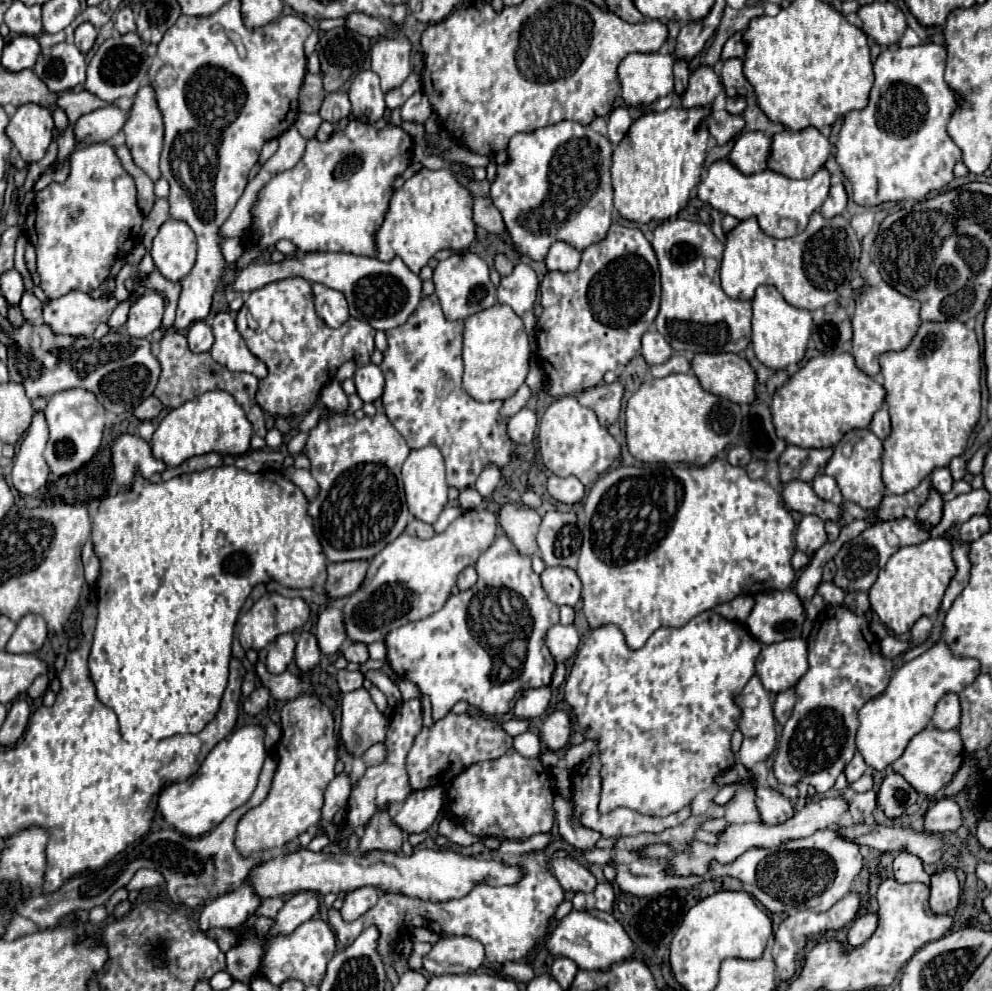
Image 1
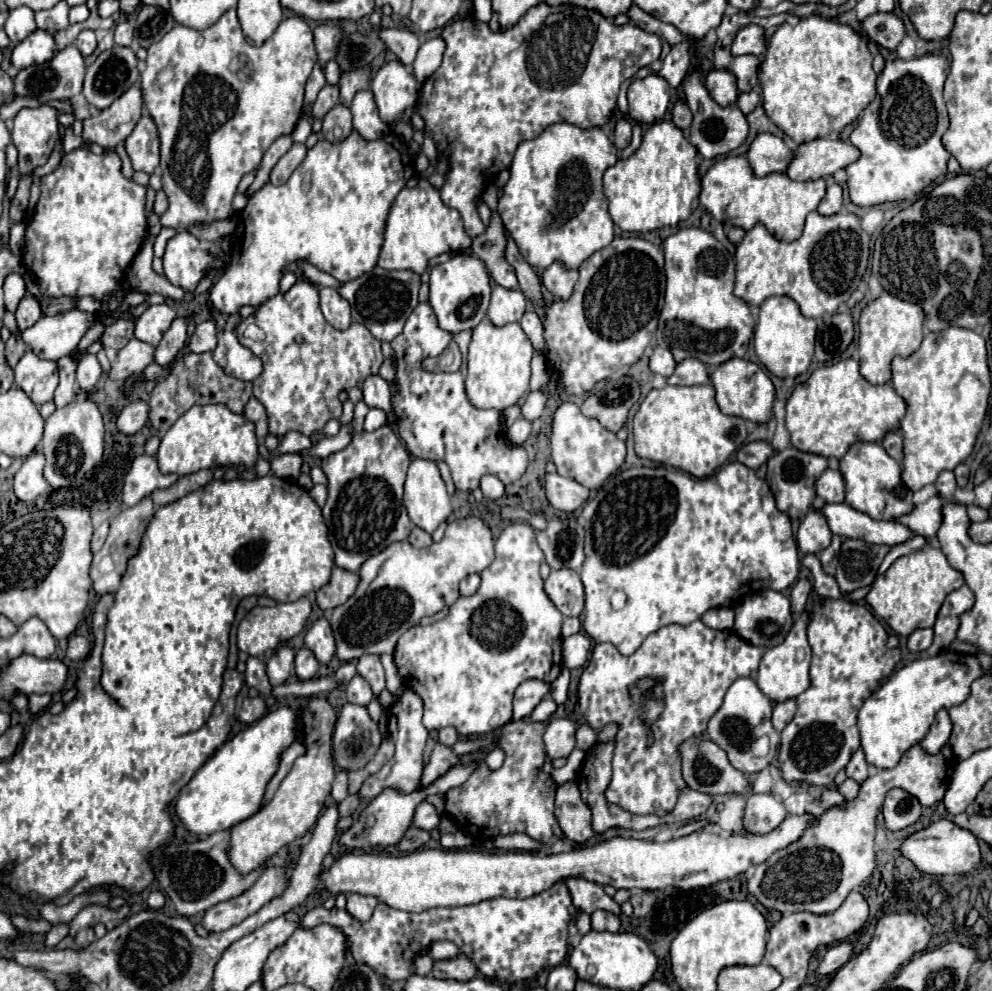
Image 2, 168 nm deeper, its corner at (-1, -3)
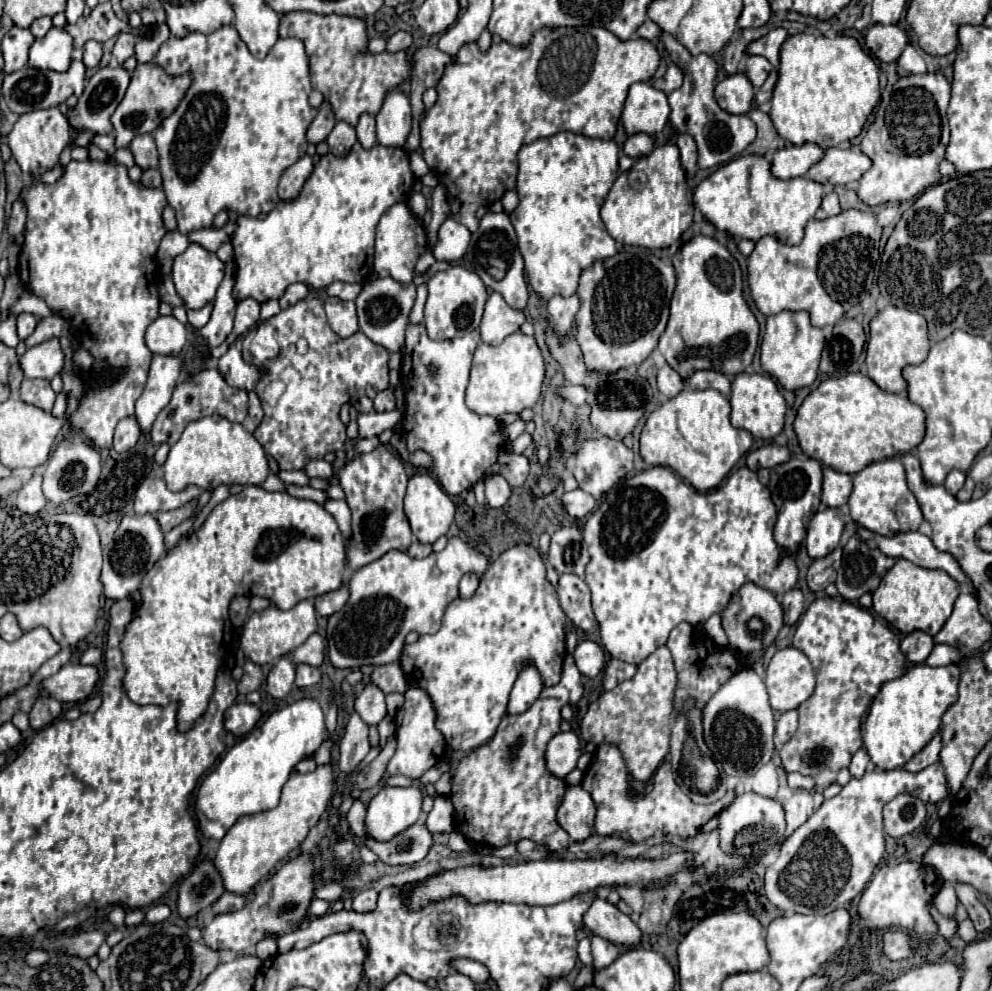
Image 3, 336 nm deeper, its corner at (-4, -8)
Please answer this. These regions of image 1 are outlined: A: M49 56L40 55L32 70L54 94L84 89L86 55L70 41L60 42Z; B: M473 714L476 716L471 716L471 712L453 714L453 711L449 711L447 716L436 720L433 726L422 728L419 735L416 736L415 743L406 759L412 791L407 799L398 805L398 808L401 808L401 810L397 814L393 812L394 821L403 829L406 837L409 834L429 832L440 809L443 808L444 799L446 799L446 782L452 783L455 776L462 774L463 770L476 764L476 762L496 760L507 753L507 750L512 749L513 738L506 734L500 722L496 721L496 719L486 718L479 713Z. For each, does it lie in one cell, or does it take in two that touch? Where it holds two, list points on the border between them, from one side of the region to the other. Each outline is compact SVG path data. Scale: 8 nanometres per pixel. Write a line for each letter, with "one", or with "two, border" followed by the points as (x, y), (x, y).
A: one
B: two, border (444, 787), (433, 785), (412, 791)

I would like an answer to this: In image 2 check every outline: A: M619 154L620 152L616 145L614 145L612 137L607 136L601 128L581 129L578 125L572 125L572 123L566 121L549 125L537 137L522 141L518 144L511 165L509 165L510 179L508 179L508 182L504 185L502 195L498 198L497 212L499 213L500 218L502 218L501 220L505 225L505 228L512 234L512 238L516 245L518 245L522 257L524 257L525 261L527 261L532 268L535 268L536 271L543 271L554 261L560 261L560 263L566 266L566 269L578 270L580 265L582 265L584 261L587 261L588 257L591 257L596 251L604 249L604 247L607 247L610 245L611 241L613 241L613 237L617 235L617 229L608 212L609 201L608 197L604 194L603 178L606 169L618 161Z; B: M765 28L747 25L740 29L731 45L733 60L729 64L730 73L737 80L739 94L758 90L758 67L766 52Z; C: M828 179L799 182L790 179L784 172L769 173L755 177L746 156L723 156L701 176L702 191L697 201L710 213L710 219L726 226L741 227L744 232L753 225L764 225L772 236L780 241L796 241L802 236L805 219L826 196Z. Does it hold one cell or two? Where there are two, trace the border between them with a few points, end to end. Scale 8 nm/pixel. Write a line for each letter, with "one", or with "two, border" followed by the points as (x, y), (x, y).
A: one
B: two, border (733, 57), (751, 54), (760, 58)
C: one

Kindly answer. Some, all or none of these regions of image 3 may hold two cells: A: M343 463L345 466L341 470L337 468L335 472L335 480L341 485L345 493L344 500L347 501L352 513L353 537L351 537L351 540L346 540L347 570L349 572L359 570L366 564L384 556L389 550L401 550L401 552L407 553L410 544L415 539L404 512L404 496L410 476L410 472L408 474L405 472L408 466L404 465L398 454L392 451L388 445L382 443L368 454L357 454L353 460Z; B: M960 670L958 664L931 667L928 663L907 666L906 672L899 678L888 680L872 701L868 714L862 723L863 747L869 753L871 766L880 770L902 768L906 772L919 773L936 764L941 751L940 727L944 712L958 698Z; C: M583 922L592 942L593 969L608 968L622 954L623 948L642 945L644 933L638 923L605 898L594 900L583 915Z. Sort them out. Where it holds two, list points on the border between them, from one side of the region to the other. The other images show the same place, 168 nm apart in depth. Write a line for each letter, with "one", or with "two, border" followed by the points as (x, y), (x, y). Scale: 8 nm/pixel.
A: one
B: two, border (939, 733), (915, 753), (902, 767)
C: two, border (590, 934), (598, 935), (612, 943), (618, 944), (622, 948)

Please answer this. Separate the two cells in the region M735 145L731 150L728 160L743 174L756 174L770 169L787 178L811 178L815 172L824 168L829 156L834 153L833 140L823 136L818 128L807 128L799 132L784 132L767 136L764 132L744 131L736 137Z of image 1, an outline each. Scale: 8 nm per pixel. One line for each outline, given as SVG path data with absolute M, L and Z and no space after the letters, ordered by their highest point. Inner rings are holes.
M810 127L799 132L790 132L785 129L784 132L774 134L772 137L768 169L791 179L811 178L820 168L824 168L823 165L833 153L833 140L823 136L820 129Z
M744 131L735 140L728 160L741 173L756 174L768 169L772 136L759 131Z

